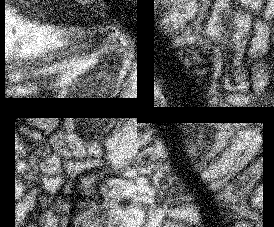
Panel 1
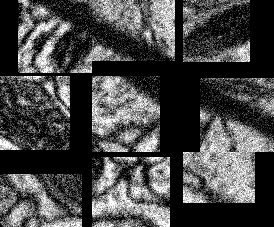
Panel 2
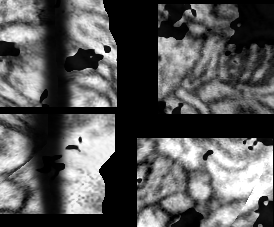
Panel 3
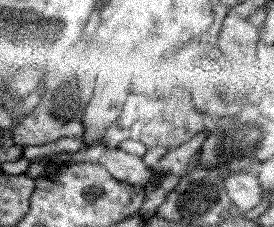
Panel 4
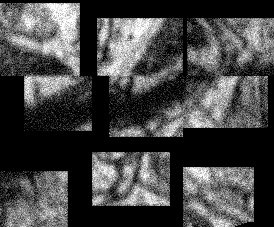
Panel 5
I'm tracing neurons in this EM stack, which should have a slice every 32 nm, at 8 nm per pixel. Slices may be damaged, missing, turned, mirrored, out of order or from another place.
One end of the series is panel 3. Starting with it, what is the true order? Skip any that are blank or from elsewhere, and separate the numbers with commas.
3, 4, 1, 5, 2

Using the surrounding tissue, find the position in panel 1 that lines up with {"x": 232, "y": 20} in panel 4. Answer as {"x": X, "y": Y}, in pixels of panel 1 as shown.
{"x": 223, "y": 4}

